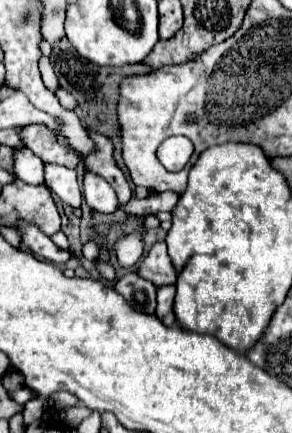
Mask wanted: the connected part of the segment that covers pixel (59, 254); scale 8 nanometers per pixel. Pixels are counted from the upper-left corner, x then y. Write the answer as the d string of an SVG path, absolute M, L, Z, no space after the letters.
M17 223L17 231L21 233L23 243L37 255L43 257L51 263L67 263L71 259L71 253L65 249L59 249L45 233L41 233L35 225L27 225L27 223Z

